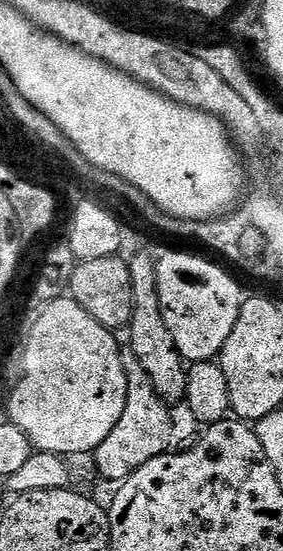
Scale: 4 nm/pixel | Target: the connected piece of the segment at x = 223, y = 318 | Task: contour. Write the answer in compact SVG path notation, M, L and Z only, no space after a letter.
M165 253L156 258L157 298L163 311L163 323L167 323L175 347L189 363L211 361L220 354L231 331L235 331L243 304L240 283L231 274L224 273L216 260L205 257L196 257L193 253Z

